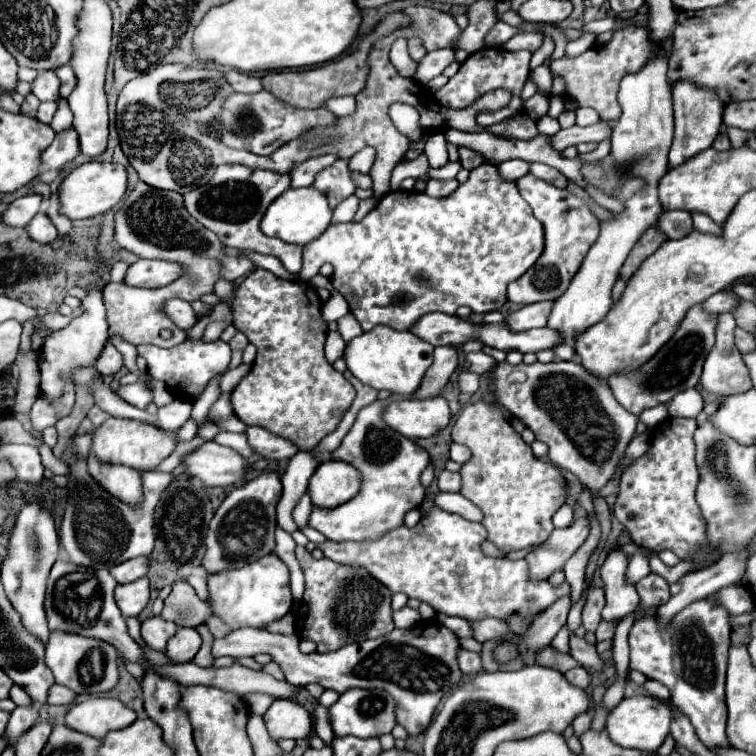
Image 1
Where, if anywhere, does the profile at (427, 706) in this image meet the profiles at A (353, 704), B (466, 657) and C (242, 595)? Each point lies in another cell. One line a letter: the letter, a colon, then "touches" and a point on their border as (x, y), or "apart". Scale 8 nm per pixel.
A: touches (377, 688)
B: touches (457, 661)
C: touches (248, 626)

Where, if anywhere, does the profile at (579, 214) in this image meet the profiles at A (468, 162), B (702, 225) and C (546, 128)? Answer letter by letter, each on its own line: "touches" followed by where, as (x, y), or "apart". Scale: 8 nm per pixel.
A: apart
B: apart
C: apart

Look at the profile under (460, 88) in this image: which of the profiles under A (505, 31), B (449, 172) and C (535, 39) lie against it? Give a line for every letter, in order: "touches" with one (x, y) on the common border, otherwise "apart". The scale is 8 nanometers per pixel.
A: touches (493, 46)
B: apart
C: touches (517, 50)

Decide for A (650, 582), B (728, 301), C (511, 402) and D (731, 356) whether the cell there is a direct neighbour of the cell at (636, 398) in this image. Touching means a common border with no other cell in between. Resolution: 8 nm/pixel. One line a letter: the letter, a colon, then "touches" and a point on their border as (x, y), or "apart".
A: apart
B: touches (708, 311)
C: touches (618, 401)
D: touches (708, 351)

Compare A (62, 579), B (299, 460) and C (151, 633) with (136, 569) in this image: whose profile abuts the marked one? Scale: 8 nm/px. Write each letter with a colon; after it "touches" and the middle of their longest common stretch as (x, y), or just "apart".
A: touches (112, 577)
B: apart
C: apart

